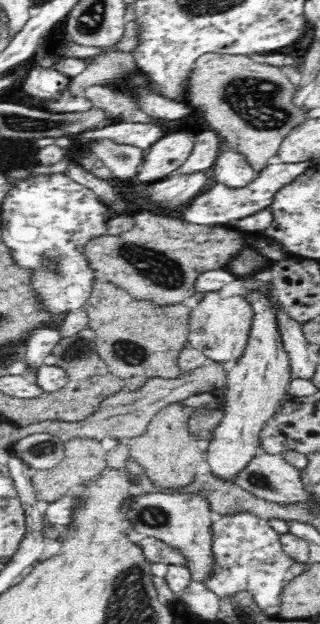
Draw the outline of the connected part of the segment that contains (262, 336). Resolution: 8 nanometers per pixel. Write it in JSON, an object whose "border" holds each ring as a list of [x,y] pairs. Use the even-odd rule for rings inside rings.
{"border":[[[265,292],[245,293],[244,298],[253,308],[252,326],[247,347],[227,375],[225,397],[219,411],[218,425],[213,429],[213,439],[204,445],[205,461],[213,475],[233,481],[234,477],[258,455],[260,431],[278,408],[279,401],[287,395],[290,384],[290,359],[282,344],[277,328],[277,316],[271,298]]]}

